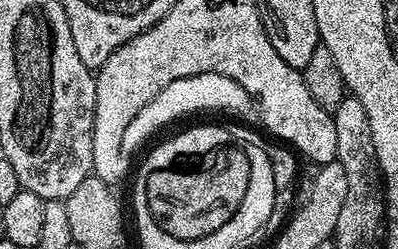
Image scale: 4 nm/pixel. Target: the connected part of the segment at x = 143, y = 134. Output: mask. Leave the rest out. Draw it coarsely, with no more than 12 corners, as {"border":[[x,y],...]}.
{"border":[[217,73],[185,77],[125,129],[131,157],[151,135],[197,111],[251,113],[249,93]]}

